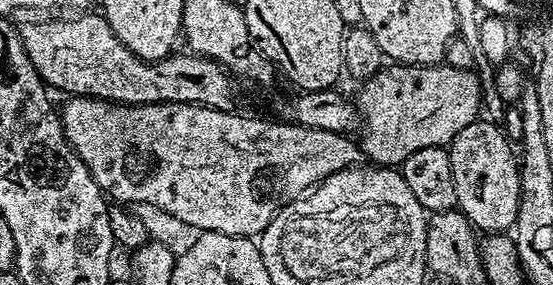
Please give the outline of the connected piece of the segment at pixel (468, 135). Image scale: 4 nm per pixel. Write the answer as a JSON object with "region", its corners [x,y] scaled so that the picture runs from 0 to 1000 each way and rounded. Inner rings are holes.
{"region":[[[861,421],[844,435],[808,512],[816,561],[816,604],[823,618],[826,677],[825,733],[832,737],[857,796],[870,814],[920,814],[929,804],[939,744],[939,632],[942,600],[931,551],[931,512],[913,488],[897,425]]]}

